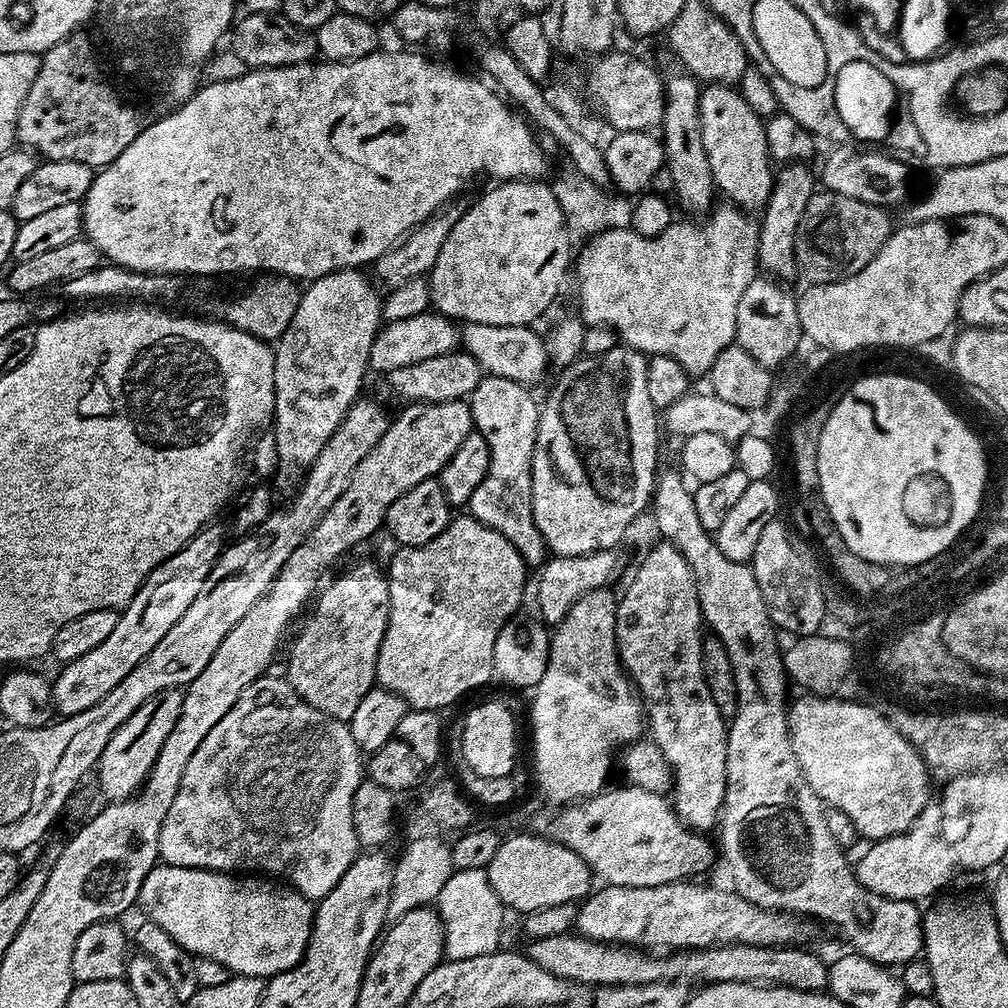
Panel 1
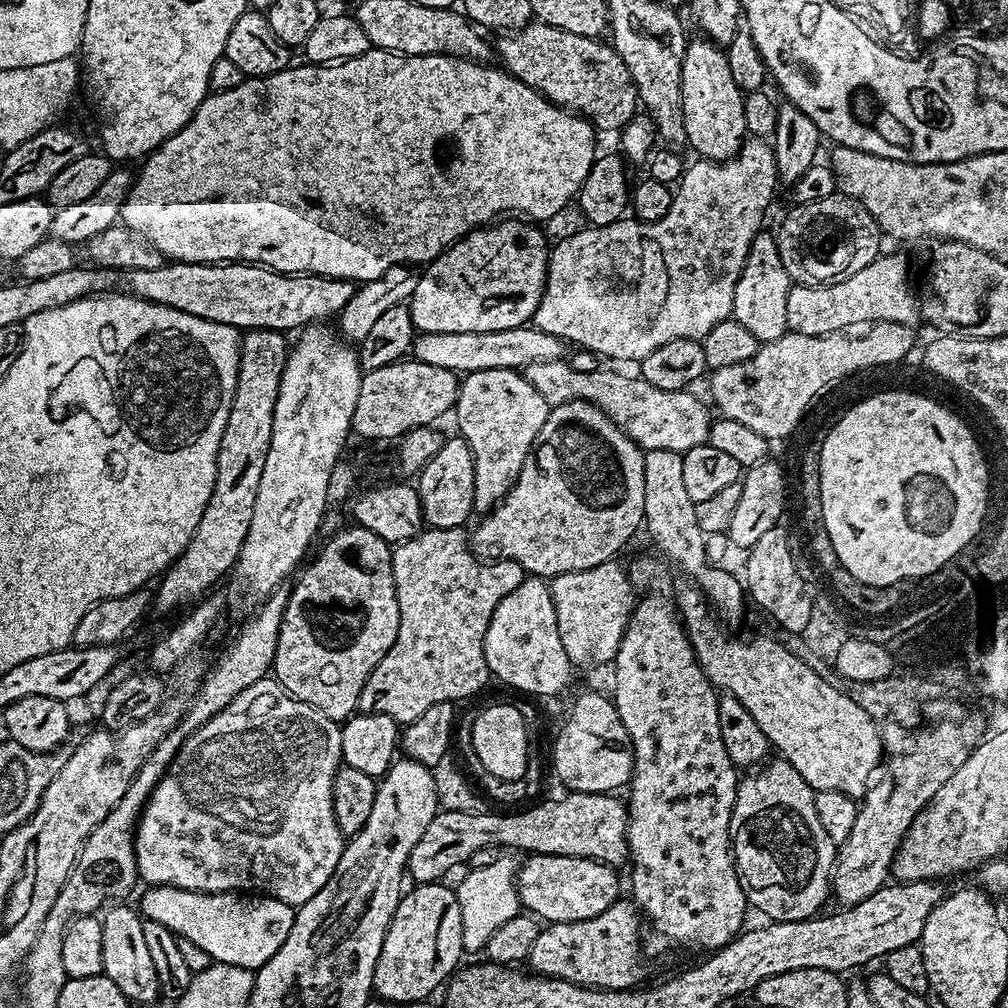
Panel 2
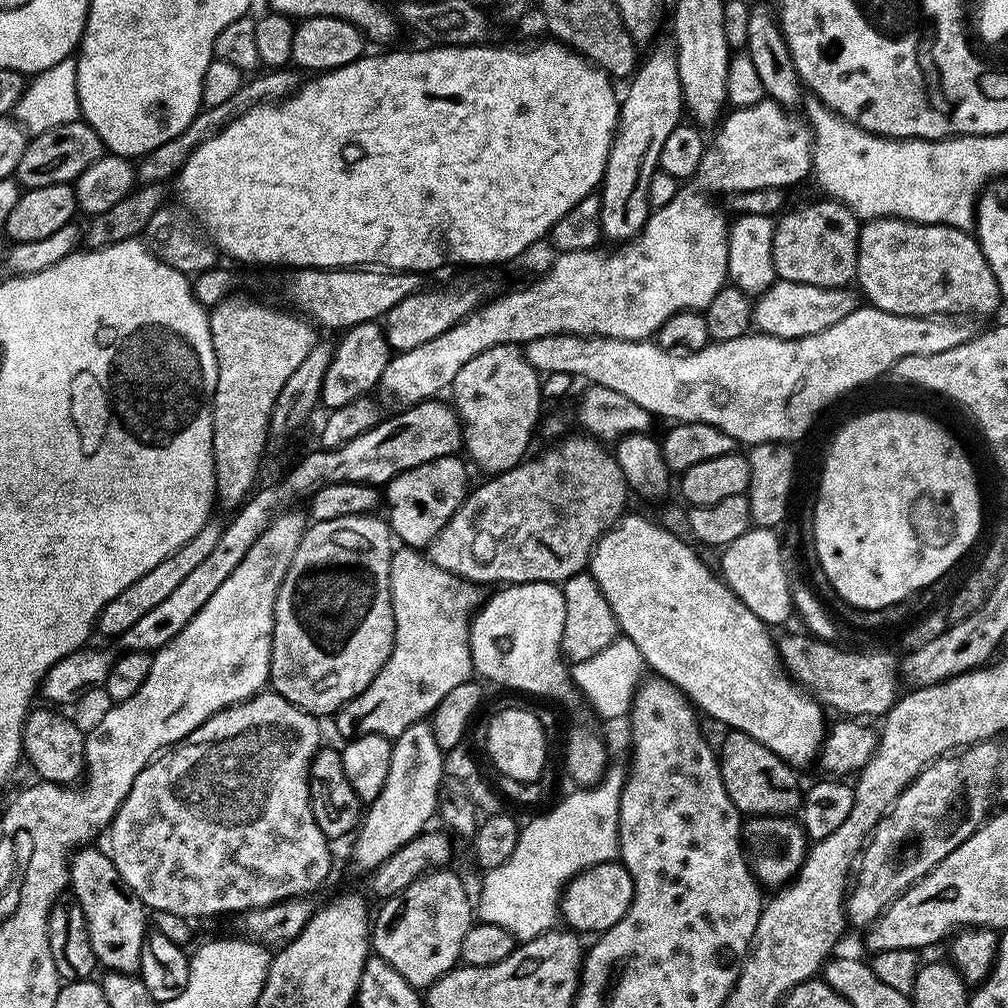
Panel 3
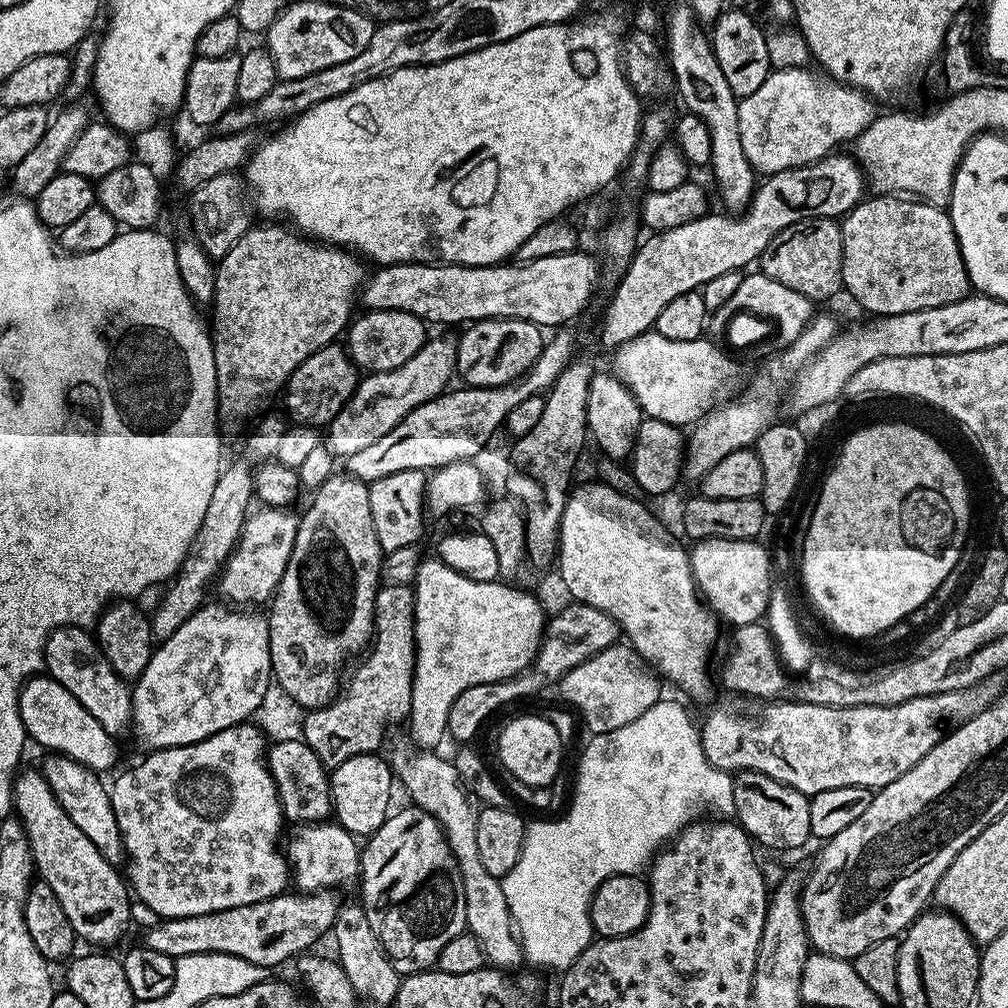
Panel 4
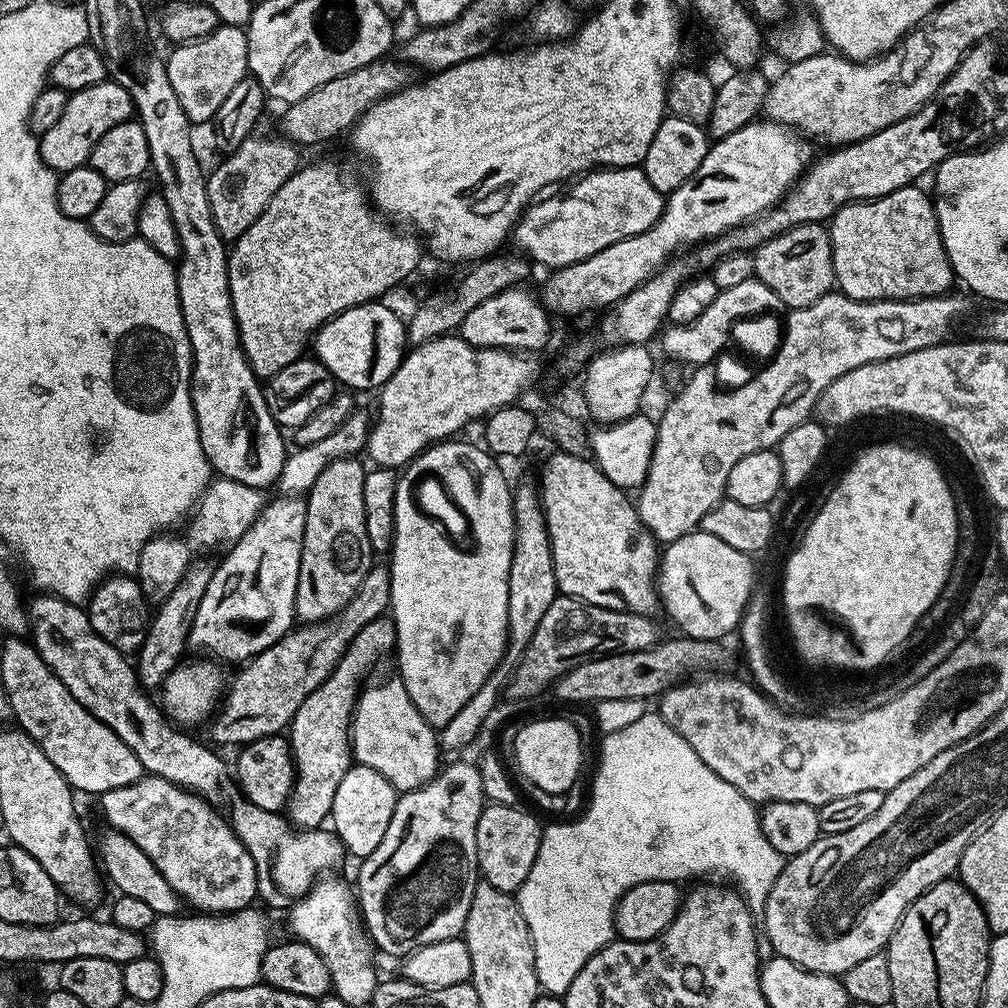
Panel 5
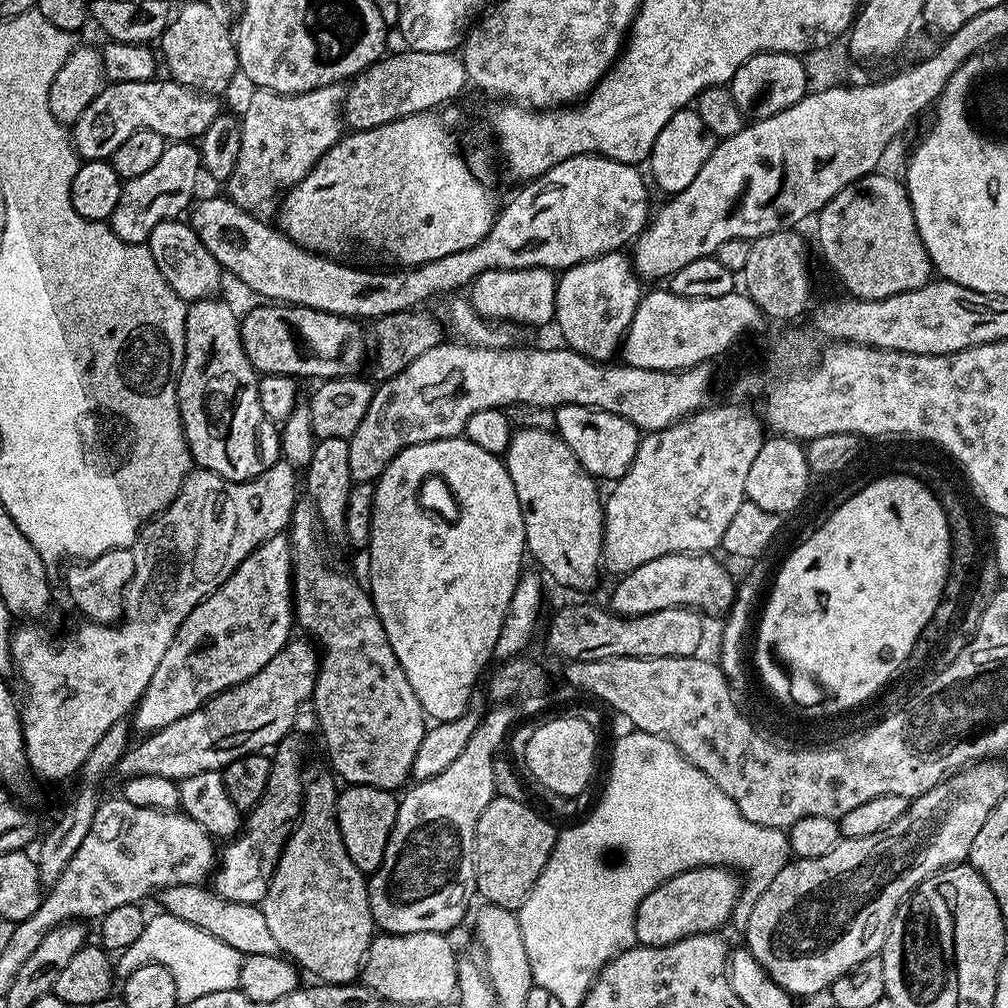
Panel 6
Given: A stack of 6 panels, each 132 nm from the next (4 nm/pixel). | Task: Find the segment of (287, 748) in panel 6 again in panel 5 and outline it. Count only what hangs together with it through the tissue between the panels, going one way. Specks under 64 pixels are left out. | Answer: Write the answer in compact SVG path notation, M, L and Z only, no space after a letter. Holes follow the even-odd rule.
M385 614L366 622L354 642L342 654L334 670L298 706L290 725L290 743L292 745L292 763L296 766L296 781L292 784L292 793L288 799L286 816L297 829L320 828L331 817L334 806L334 794L342 774L352 767L352 711L356 709L356 697L365 683L364 675L396 646L396 624L391 615Z

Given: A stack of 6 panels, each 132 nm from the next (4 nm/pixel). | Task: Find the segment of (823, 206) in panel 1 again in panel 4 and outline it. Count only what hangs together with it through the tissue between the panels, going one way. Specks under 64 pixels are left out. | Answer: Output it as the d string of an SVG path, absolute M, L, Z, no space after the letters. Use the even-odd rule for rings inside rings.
M835 219L807 220L779 232L760 256L758 268L765 276L774 278L774 282L782 282L782 286L790 286L790 290L798 290L798 294L820 302L843 289L843 253L842 230Z

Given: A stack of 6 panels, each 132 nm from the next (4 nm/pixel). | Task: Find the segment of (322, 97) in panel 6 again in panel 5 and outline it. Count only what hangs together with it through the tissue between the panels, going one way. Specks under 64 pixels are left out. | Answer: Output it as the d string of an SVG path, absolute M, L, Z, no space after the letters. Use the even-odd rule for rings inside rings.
M253 134L242 142L235 152L225 155L215 170L207 173L210 214L214 214L216 231L225 241L235 242L266 210L266 202L278 194L278 186L286 182L296 172L297 145L280 134L260 136Z

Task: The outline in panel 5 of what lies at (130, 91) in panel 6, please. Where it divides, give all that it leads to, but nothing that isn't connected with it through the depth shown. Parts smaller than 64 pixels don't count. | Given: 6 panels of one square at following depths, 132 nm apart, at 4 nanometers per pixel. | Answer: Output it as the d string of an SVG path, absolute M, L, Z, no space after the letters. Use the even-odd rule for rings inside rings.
M111 78L71 93L66 102L66 110L62 110L62 118L58 118L58 122L54 122L54 126L50 126L50 130L39 137L40 153L46 166L50 166L57 174L85 167L91 161L98 140L108 130L114 130L118 122L126 122L133 119L133 116L130 94Z

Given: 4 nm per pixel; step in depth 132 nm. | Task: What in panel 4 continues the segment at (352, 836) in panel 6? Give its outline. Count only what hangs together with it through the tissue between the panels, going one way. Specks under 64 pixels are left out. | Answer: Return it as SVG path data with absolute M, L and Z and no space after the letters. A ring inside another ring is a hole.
M367 752L354 758L346 758L346 762L331 769L330 779L335 823L342 825L353 836L367 838L388 820L390 809L393 807L391 804L394 773L391 763L385 757L383 760L380 754Z

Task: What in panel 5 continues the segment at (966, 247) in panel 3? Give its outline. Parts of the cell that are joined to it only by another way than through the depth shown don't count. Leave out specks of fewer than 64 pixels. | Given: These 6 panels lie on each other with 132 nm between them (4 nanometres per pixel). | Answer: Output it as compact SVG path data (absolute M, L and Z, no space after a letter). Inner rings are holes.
M920 186L899 188L877 200L848 204L830 221L835 287L855 300L920 300L923 296L943 296L954 284L952 263L946 254L934 200Z

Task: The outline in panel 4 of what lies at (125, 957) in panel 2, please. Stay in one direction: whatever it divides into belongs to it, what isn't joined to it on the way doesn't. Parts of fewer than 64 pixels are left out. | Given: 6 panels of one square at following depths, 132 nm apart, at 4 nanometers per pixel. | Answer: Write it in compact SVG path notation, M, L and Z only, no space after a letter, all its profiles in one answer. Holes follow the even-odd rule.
M43 771L23 772L14 780L14 812L28 836L39 879L54 890L54 898L62 902L70 926L83 943L84 940L88 946L118 943L132 924L134 900L125 877L99 853L78 826L70 822L70 814L66 814L52 793Z

